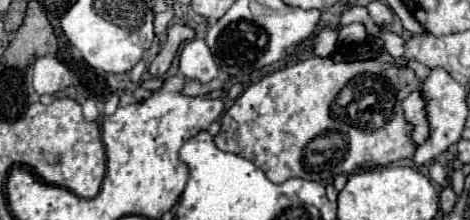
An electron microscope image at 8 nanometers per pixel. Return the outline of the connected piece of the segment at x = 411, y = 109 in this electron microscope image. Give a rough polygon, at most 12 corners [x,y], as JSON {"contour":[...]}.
{"contour":[[421,91],[409,93],[401,107],[415,147],[429,139],[429,119]]}

